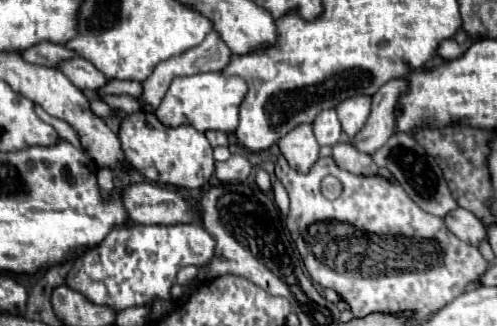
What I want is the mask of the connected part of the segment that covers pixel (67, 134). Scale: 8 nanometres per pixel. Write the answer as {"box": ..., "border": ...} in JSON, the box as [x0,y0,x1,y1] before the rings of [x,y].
{"box":[47,117,81,147],"border":[[[49,117],[47,121],[50,125],[55,127],[55,131],[59,133],[61,139],[69,141],[69,143],[75,145],[75,147],[81,147],[81,141],[79,140],[77,133],[68,123],[60,119],[54,119],[53,117]]]}

